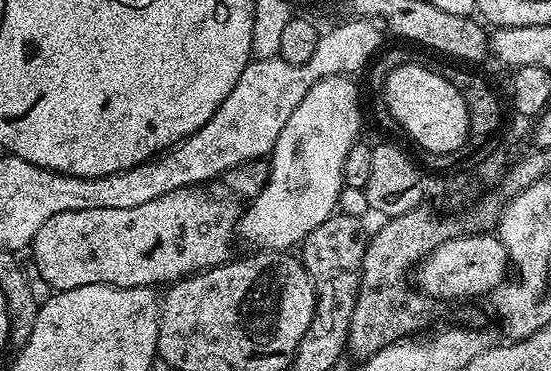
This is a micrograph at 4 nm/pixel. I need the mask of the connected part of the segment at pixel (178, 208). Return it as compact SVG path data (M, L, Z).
M184 186L175 192L167 192L167 196L159 196L159 200L150 200L147 204L139 204L139 208L83 208L83 212L59 212L59 216L51 216L51 220L47 220L47 224L43 224L43 228L39 228L39 232L33 237L31 253L33 253L33 262L37 265L38 276L50 286L48 289L53 292L59 290L70 290L71 288L83 288L83 284L107 284L108 286L118 286L119 288L131 288L132 286L152 286L157 288L160 287L160 282L165 282L164 284L172 284L180 282L181 279L190 277L200 271L208 270L211 266L224 266L226 262L230 261L231 255L234 253L234 251L232 252L233 234L235 238L235 231L239 226L239 206L237 210L236 204L238 205L238 203L236 201L233 201L233 203L228 202L225 198L212 198L212 196L205 190L208 189L198 188L195 186Z

